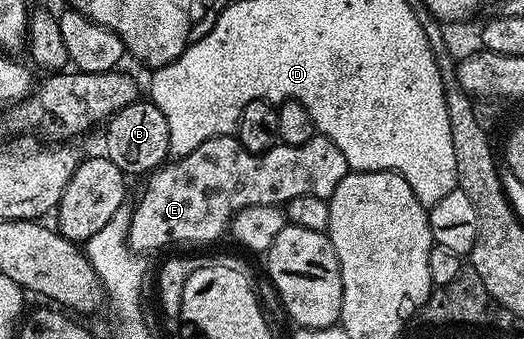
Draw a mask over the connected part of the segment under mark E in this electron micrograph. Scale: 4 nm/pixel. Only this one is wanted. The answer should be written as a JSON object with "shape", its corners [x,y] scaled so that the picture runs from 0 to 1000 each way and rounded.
{"shape":[[[433,398],[427,404],[406,404],[389,422],[382,422],[382,434],[374,434],[374,445],[366,445],[359,457],[326,472],[323,481],[311,484],[300,504],[284,513],[286,537],[279,546],[279,560],[271,569],[271,584],[263,593],[263,608],[252,617],[248,628],[248,693],[246,714],[250,735],[258,746],[277,749],[277,735],[302,735],[307,723],[324,723],[330,711],[408,711],[422,687],[429,690],[435,676],[435,655],[448,628],[466,611],[481,611],[483,605],[529,605],[544,608],[546,596],[565,587],[565,575],[603,575],[628,587],[641,563],[641,552],[660,525],[664,490],[656,469],[656,445],[649,445],[649,434],[641,434],[637,416],[628,416],[620,398],[601,398],[595,410],[588,410],[588,422],[573,422],[571,428],[527,425],[508,451],[483,451],[473,445],[462,425],[454,419],[452,401]]]}

